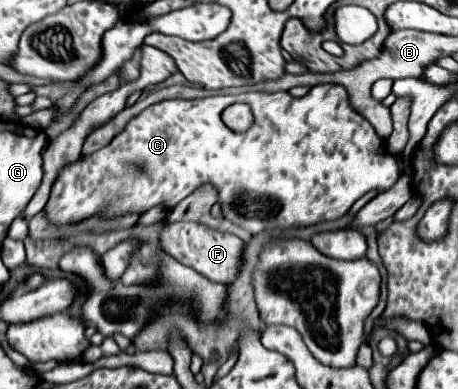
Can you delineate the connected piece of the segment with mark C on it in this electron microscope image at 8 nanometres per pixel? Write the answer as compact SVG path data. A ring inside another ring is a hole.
M319 84L303 98L293 98L289 92L247 92L239 96L165 100L153 104L135 116L105 148L63 168L53 184L45 212L53 224L79 222L93 214L143 214L149 206L157 204L173 208L199 188L199 184L211 182L219 192L223 216L243 226L247 232L257 234L261 230L311 226L337 220L347 214L365 192L385 192L397 182L397 178L397 160L387 152L385 142L377 136L365 116L349 104L347 90L335 84ZM235 102L249 104L255 116L253 126L241 134L229 130L221 122L221 112Z

